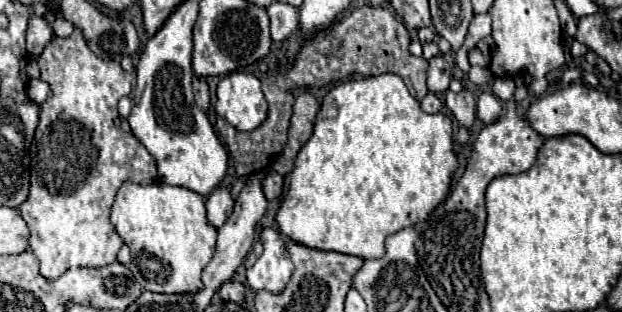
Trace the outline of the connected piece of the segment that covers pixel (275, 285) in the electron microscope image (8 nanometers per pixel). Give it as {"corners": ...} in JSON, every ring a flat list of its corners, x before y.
{"corners":[[269,227,263,229,261,243,265,251,257,259,257,263,247,271,247,285,253,291,265,289,271,293,279,293,291,279,293,263,285,251,285,241,279,231]]}

